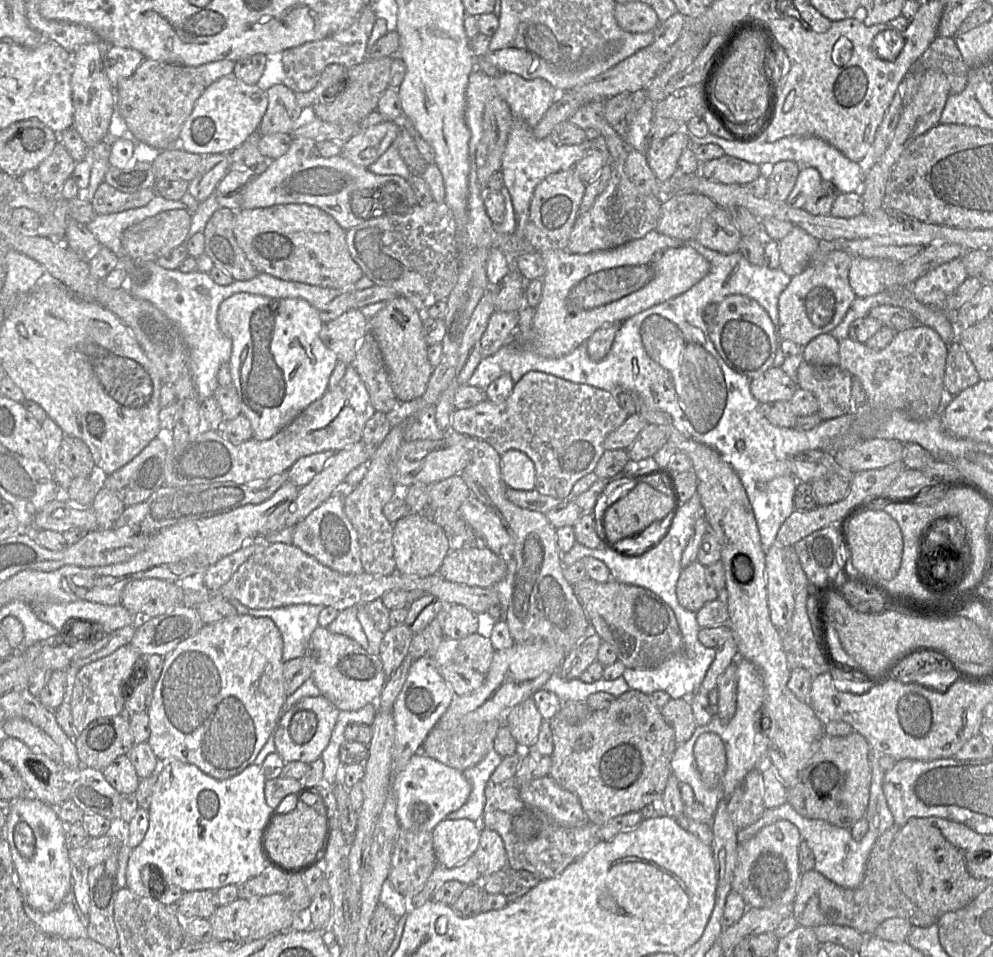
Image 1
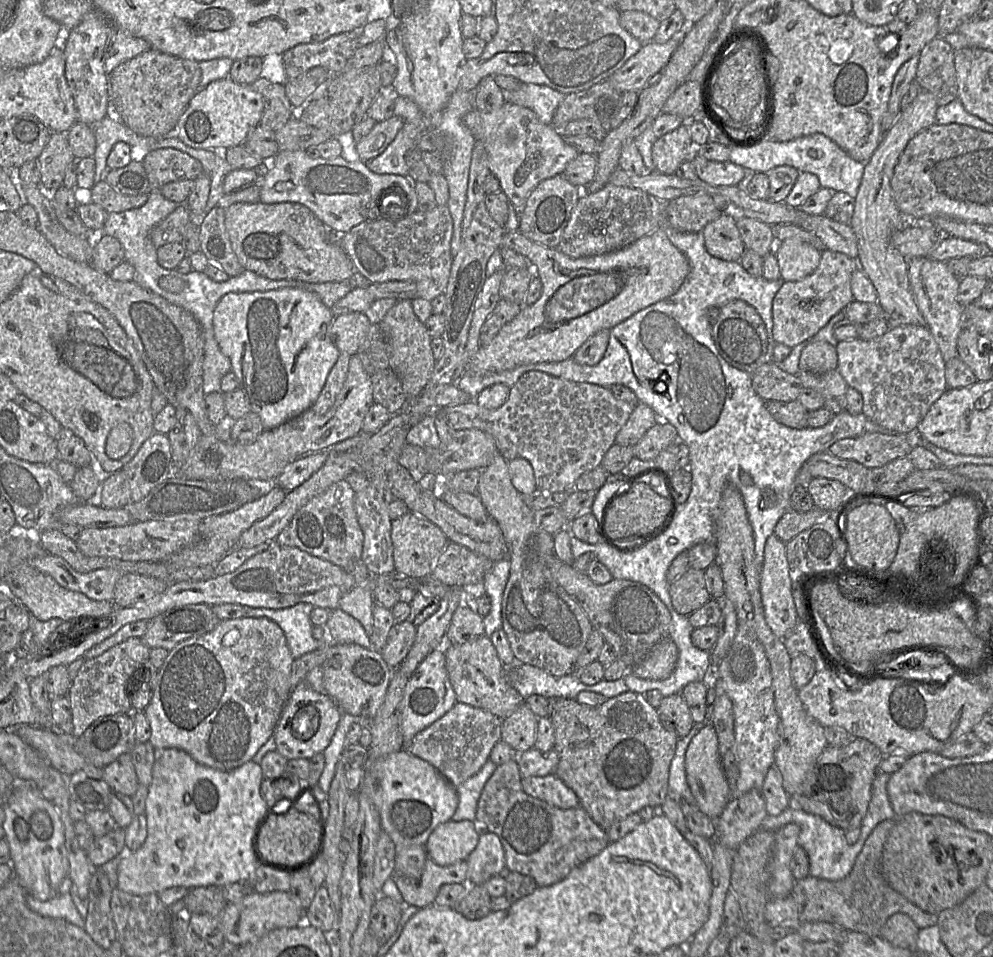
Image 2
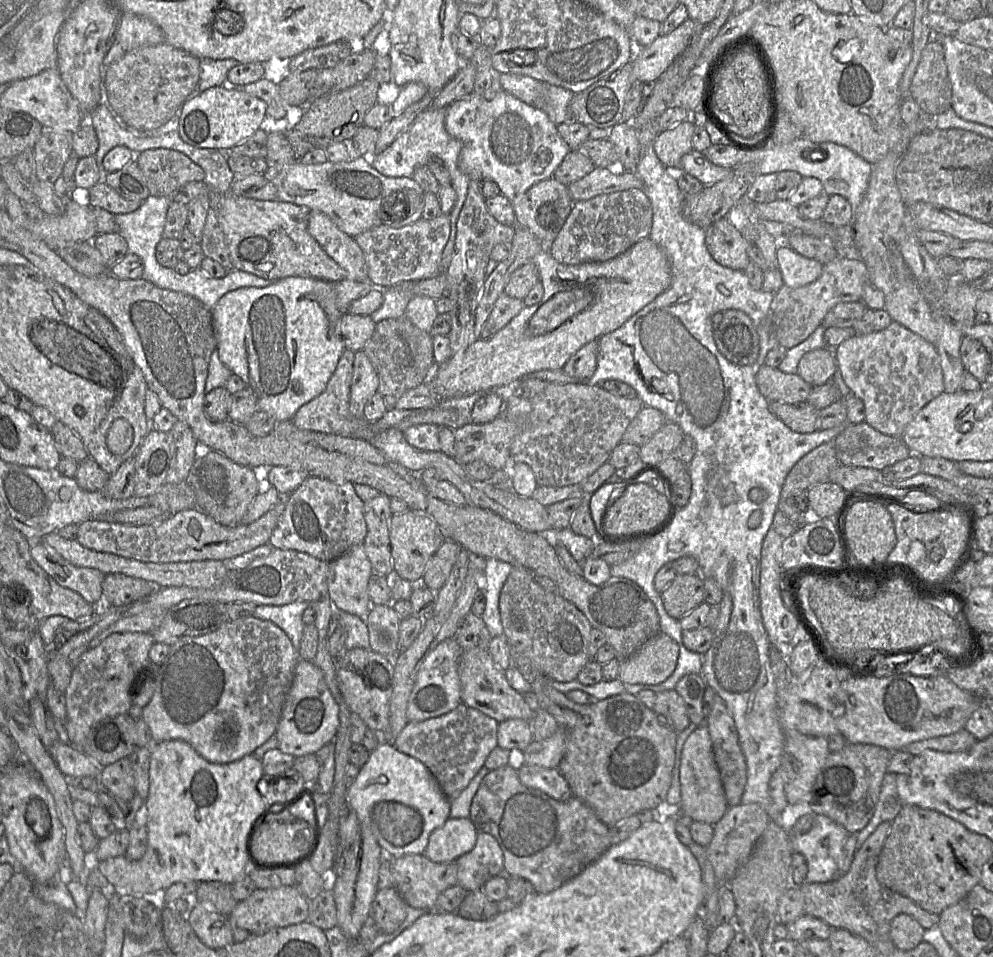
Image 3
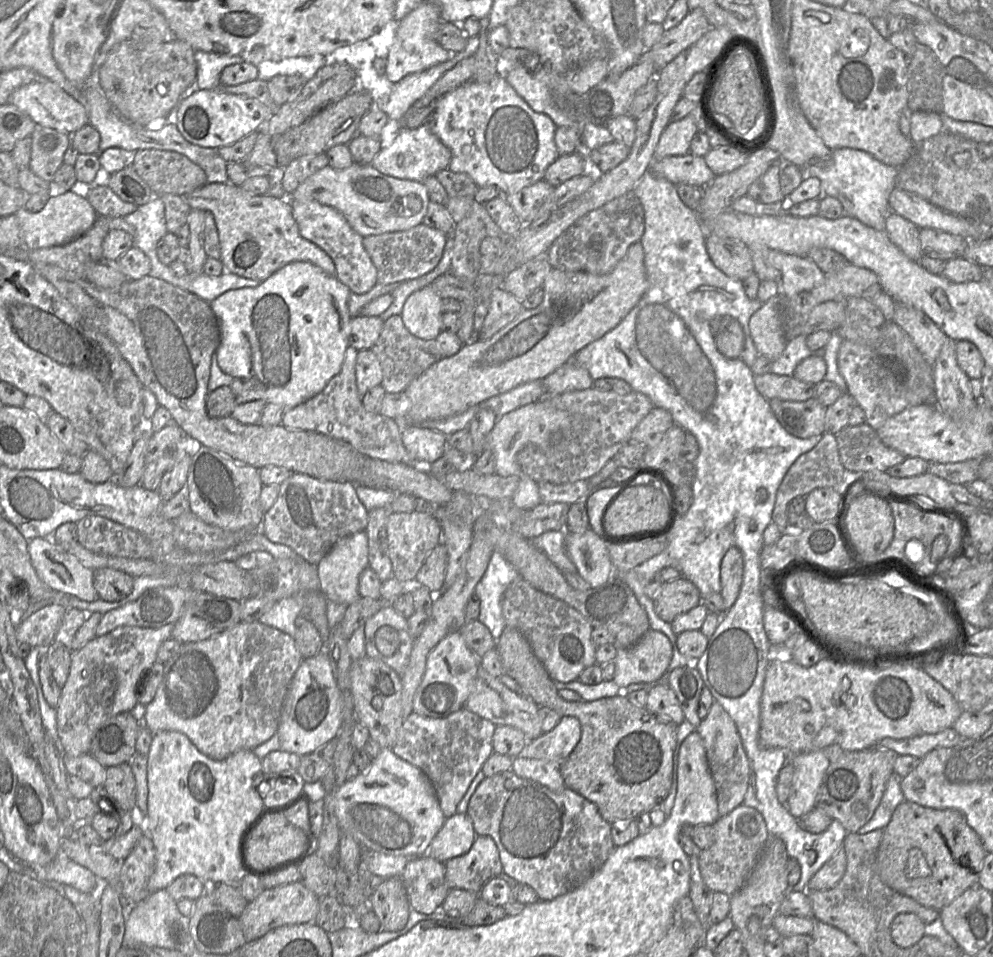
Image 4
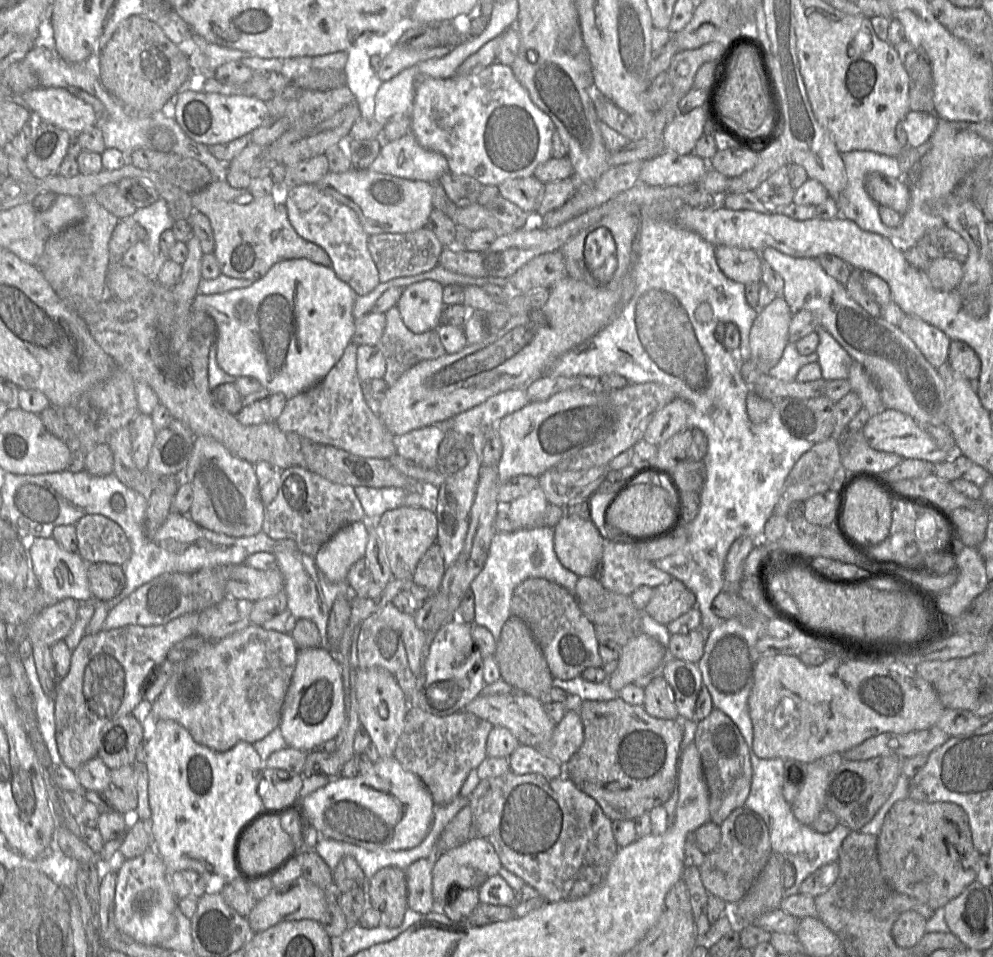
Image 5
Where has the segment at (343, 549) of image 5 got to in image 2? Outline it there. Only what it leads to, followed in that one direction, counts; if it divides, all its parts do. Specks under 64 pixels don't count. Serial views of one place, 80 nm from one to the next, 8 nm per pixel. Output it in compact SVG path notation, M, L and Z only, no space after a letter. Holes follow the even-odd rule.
M362 560L357 562L353 568L353 572L350 574L354 576L356 586L351 591L343 595L339 603L339 609L357 619L363 625L367 635L370 637L373 632L372 611L374 606L374 598L370 590L370 578L378 575L372 575Z

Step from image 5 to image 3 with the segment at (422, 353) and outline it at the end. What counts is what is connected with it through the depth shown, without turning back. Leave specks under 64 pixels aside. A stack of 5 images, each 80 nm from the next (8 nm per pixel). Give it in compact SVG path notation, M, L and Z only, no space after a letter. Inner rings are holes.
M386 319L376 323L371 338L362 351L372 363L378 379L377 392L383 397L387 409L393 409L397 400L407 391L415 388L427 379L414 365L410 348L401 334L400 319Z

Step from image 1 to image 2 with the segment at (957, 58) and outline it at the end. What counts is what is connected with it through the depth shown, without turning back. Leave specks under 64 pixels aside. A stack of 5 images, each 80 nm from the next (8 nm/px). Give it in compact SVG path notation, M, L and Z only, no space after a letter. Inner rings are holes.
M939 36L927 43L920 52L914 80L921 90L934 95L939 107L957 98L954 55L955 49Z

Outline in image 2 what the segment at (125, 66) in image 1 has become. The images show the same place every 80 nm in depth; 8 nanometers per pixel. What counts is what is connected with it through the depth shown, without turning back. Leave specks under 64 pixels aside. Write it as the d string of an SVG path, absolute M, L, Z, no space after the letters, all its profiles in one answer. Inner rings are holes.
M116 28L116 34L105 60L105 71L109 76L109 73L118 65L148 49L150 49L150 44L143 38Z

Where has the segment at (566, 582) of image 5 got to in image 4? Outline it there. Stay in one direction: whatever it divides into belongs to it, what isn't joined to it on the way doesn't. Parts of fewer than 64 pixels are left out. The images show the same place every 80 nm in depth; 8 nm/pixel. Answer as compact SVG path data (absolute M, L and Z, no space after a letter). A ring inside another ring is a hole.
M565 529L551 530L529 539L562 573L577 572L565 548ZM493 550L487 569L475 587L474 594L480 600L478 620L497 641L506 627L501 607L501 596L520 574L498 551Z

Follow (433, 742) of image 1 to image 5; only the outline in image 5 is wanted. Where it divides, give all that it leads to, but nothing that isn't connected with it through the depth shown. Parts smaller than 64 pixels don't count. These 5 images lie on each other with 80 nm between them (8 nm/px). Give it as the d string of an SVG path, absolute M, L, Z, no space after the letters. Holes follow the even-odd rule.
M410 707L404 729L397 741L394 758L423 782L436 805L450 803L459 794L471 770L487 757L486 742L493 725L466 709L448 716L435 716Z

